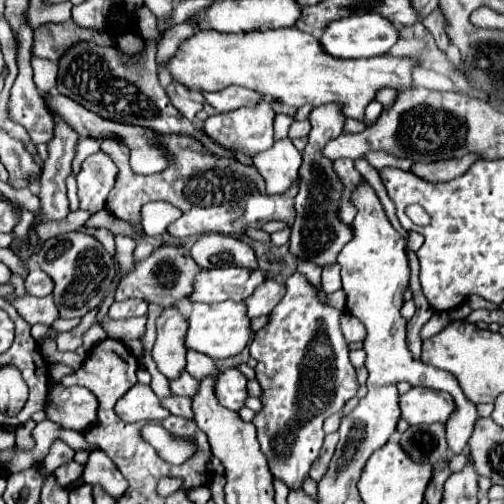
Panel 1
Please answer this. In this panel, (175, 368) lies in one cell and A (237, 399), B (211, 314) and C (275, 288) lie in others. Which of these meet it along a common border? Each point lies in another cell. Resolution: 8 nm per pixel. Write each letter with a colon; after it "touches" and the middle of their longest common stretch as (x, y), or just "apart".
A: apart
B: touches (185, 334)
C: apart

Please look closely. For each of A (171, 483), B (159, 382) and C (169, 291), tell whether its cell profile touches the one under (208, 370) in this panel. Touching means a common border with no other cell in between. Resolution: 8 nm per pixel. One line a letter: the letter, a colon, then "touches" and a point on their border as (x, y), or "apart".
A: apart
B: apart
C: apart

